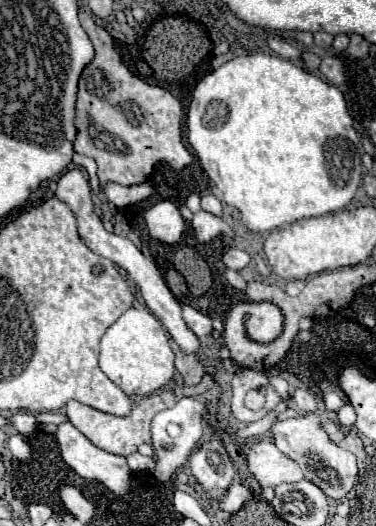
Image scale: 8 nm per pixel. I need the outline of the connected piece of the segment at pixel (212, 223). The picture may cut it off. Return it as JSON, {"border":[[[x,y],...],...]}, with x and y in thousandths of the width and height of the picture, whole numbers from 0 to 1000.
{"border":[[[527,401],[511,416],[511,439],[532,462],[559,462],[569,451],[601,447],[606,428],[596,424],[590,413],[574,413],[553,401]]]}

